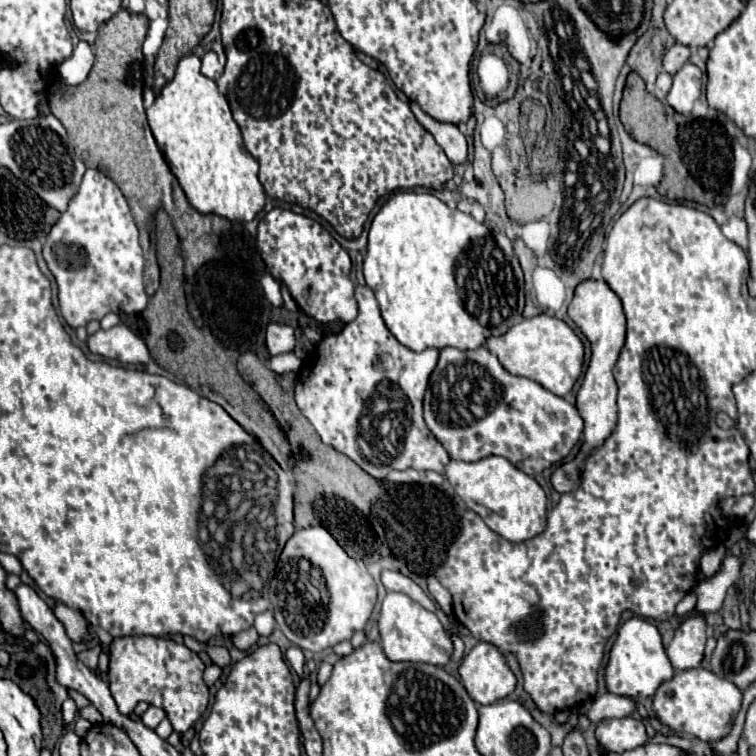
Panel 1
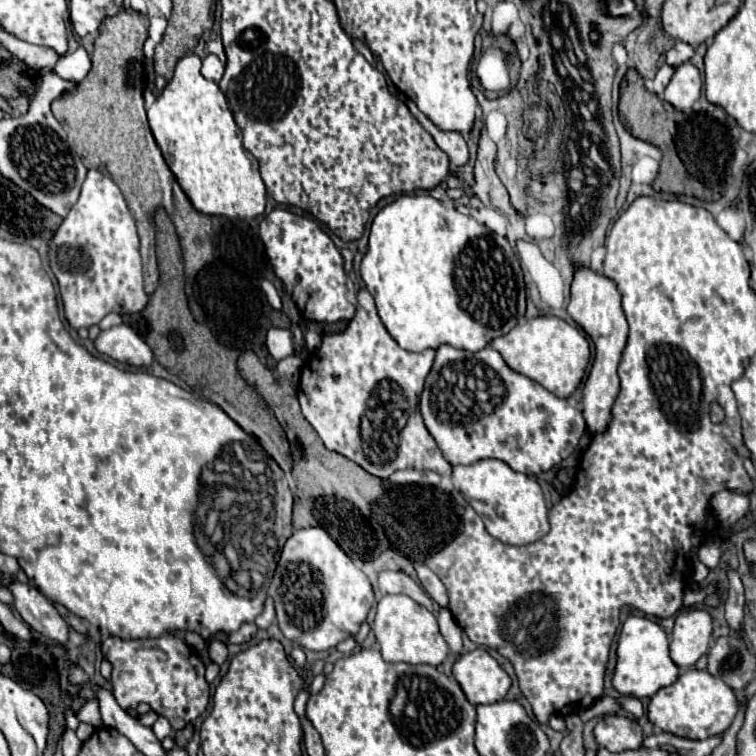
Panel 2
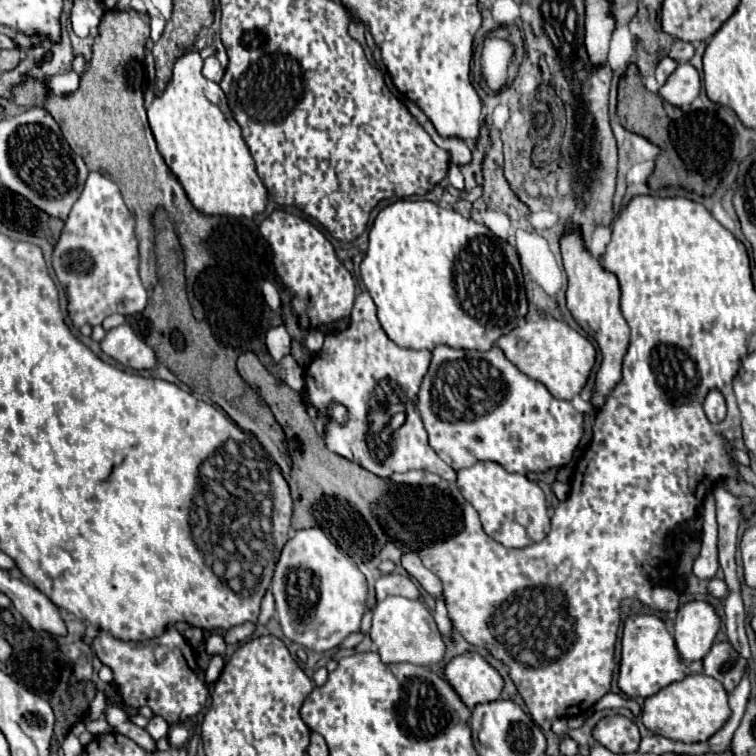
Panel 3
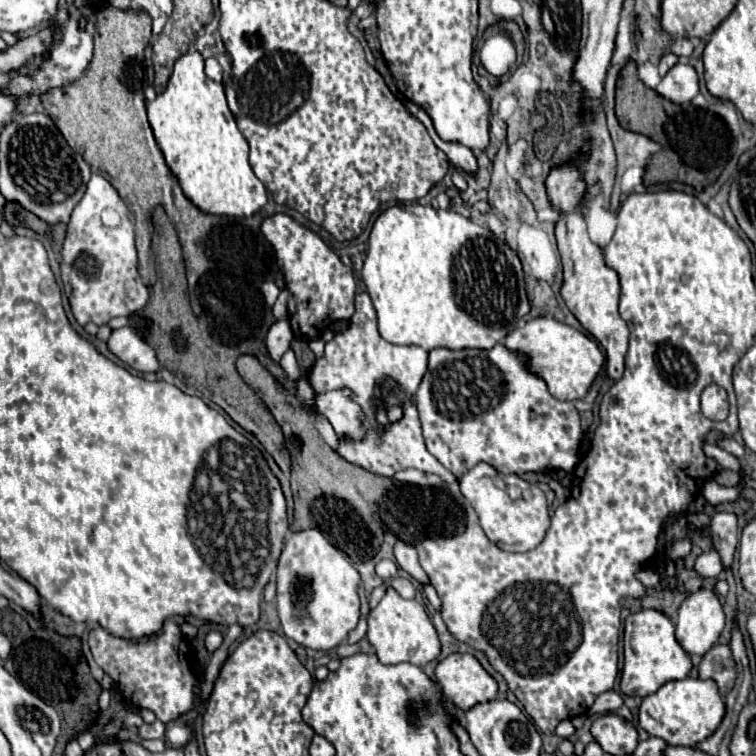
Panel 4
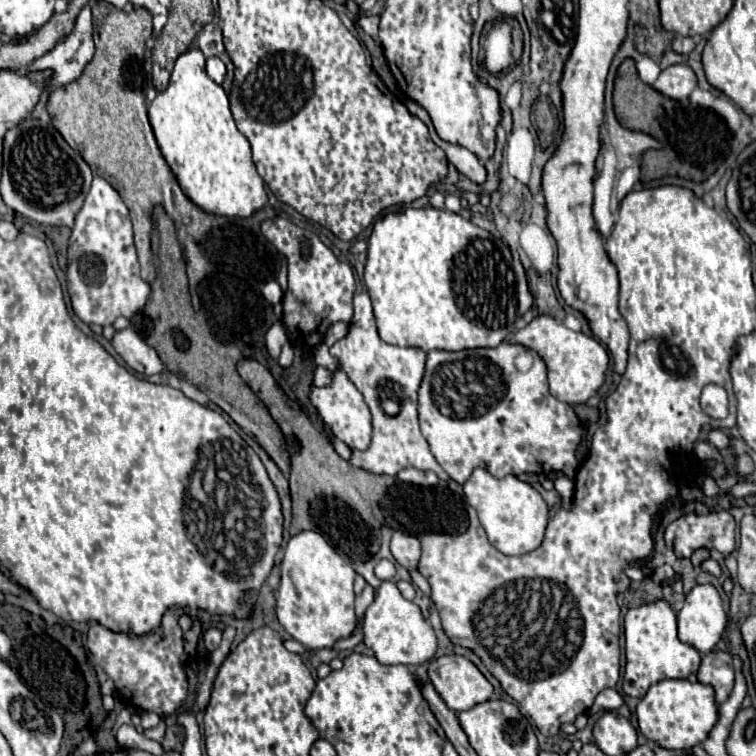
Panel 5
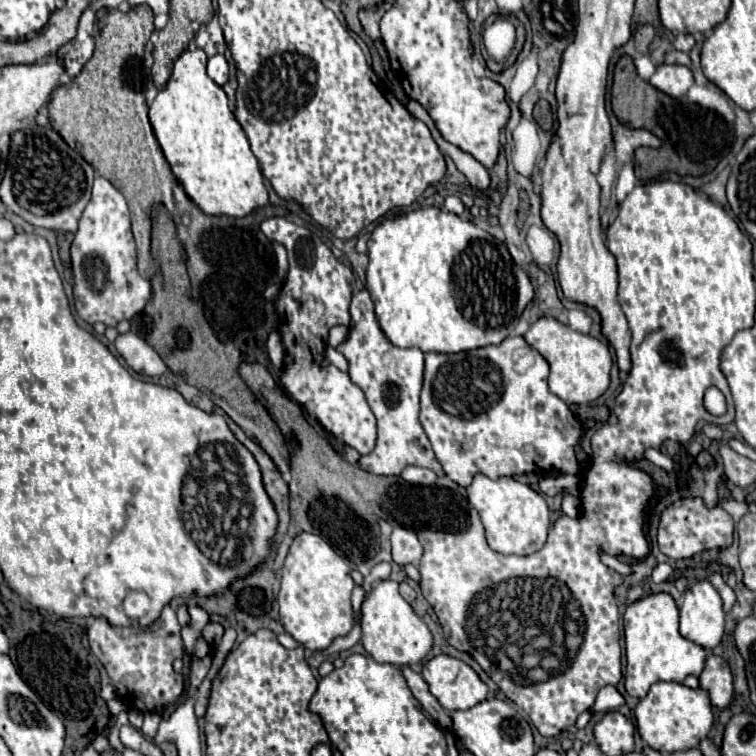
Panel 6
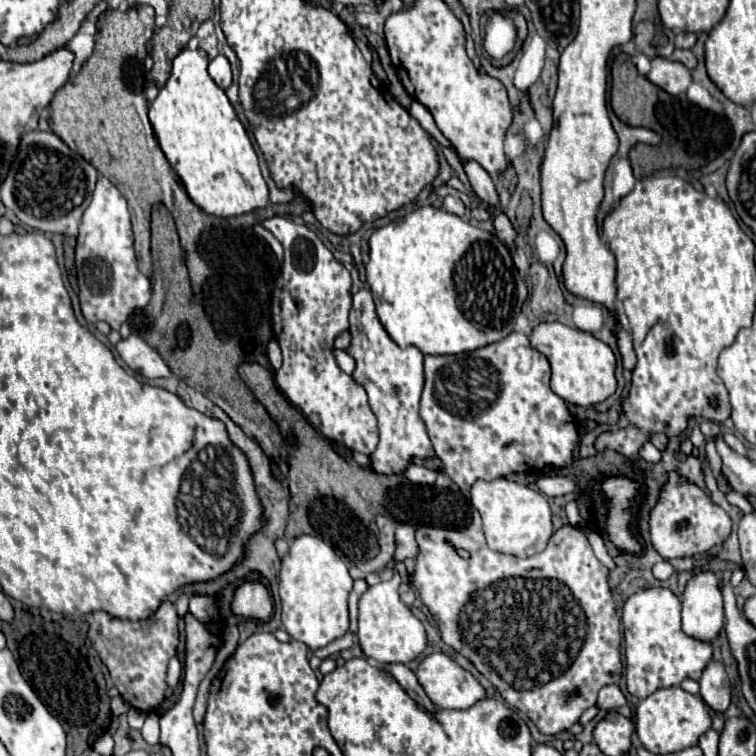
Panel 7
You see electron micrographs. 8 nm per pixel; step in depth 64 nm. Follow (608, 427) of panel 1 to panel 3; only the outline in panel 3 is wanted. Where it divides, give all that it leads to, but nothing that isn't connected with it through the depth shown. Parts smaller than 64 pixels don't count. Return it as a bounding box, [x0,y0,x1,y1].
[560,226,628,406]

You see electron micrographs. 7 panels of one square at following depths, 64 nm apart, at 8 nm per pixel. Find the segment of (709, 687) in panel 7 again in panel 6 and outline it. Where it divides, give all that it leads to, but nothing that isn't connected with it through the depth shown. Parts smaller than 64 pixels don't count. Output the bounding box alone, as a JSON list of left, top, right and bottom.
[698,654,732,710]

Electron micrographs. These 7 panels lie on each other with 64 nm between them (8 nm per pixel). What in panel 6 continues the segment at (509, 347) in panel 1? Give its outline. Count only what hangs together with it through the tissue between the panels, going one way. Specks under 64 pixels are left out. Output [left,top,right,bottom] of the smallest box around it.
[524,318,612,404]

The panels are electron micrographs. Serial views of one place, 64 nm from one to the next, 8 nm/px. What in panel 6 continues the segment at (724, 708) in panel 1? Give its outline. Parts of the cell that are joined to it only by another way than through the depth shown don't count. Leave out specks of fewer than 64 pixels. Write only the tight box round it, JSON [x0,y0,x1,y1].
[634,682,714,754]

